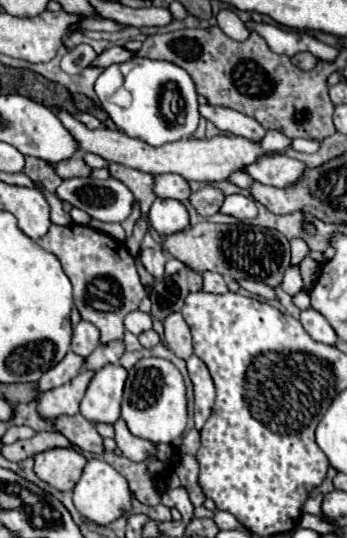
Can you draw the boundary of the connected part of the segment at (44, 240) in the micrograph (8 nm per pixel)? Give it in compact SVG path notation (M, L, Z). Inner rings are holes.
M51 225L49 233L41 237L37 245L57 255L65 275L73 285L73 305L77 307L81 319L93 323L99 329L101 341L109 343L123 339L125 315L139 309L139 303L143 297L147 297L135 269L135 259L129 255L125 243L81 225Z

